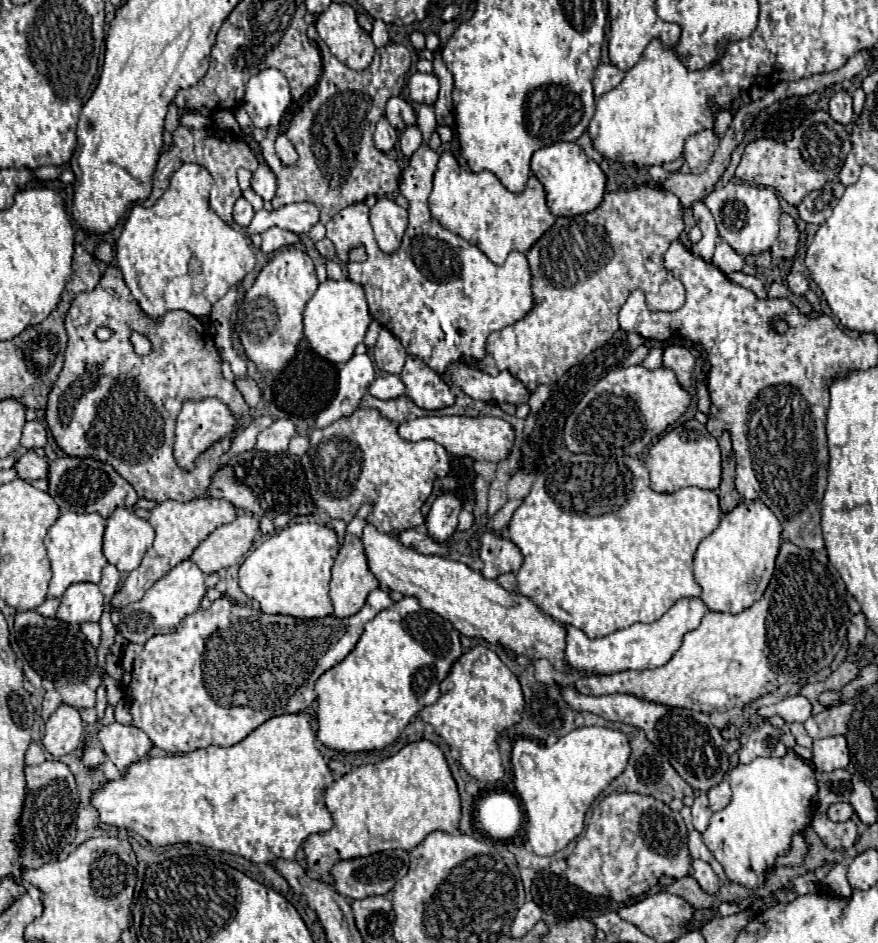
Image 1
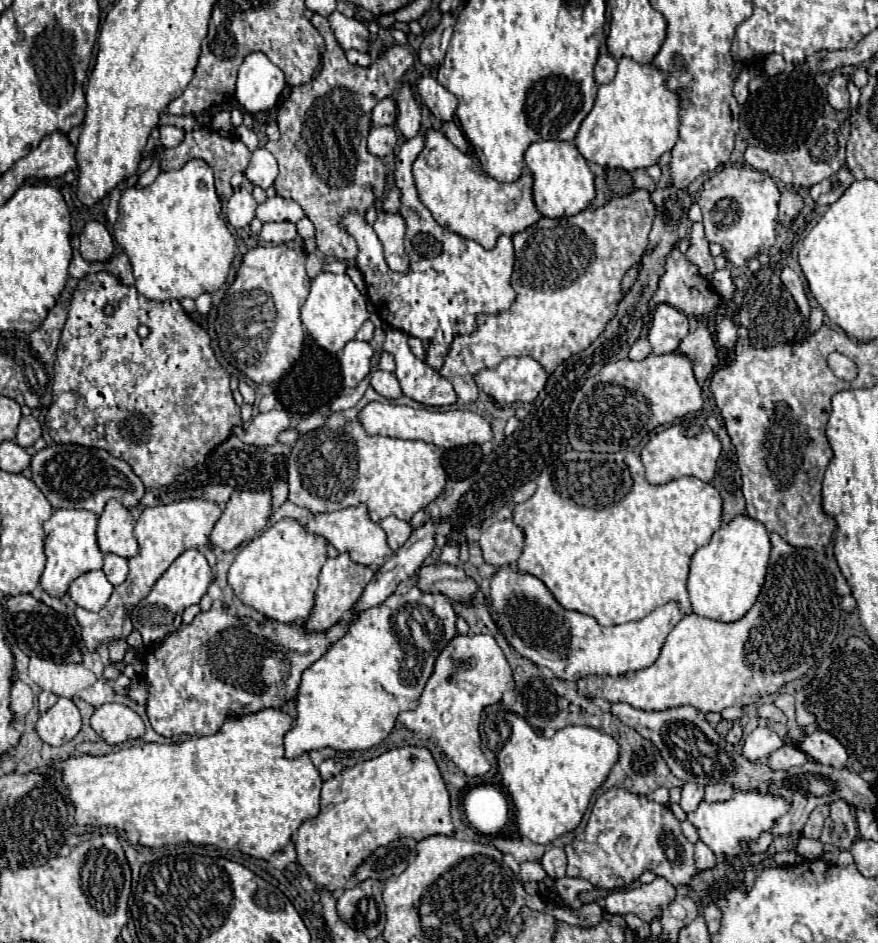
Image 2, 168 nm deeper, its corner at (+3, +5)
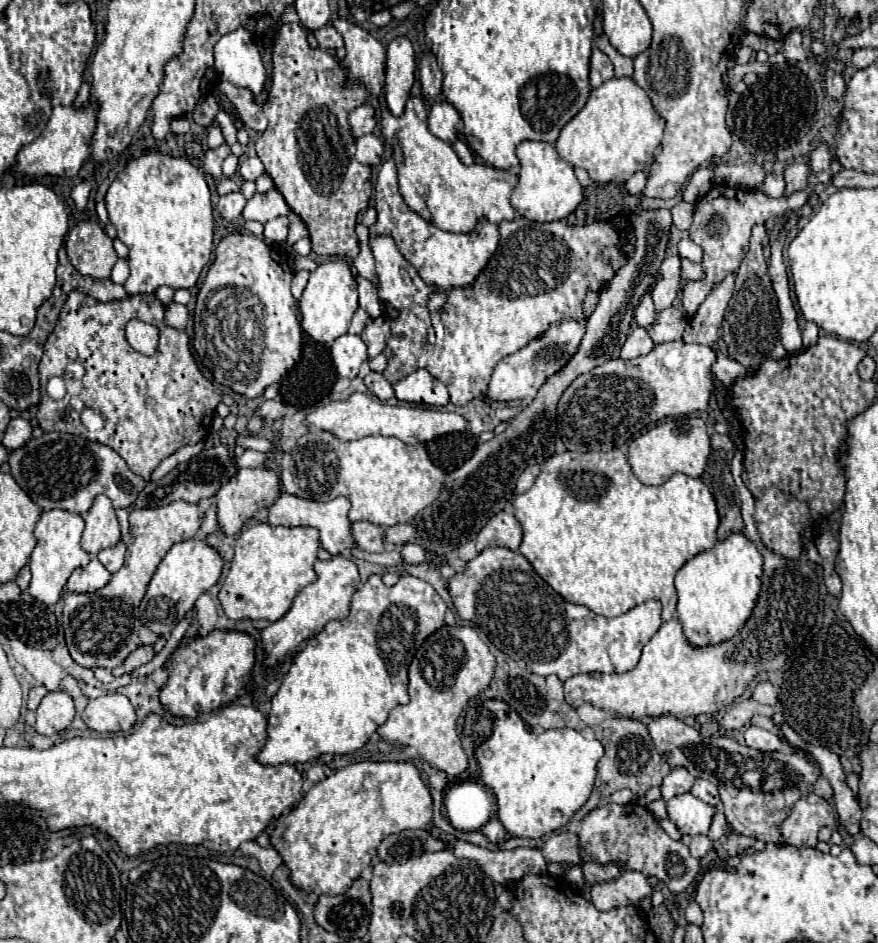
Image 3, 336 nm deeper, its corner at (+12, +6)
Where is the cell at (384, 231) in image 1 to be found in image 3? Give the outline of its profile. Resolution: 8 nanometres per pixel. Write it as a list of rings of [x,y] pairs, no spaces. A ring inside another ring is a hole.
[[[616,216],[610,220],[594,220],[592,224],[584,226],[570,226],[566,220],[558,222],[532,222],[526,218],[516,218],[512,222],[502,222],[500,224],[500,244],[488,266],[482,270],[482,274],[476,278],[472,288],[458,288],[448,292],[448,302],[444,306],[444,312],[438,314],[444,330],[436,332],[432,314],[426,308],[428,302],[428,292],[432,286],[426,286],[424,280],[418,276],[418,272],[410,266],[410,262],[398,252],[392,236],[388,234],[374,234],[370,236],[370,250],[376,260],[376,274],[378,274],[378,296],[382,302],[392,304],[394,308],[400,310],[400,316],[392,320],[392,338],[388,340],[386,346],[386,356],[388,356],[388,366],[384,370],[384,376],[388,382],[398,382],[406,374],[426,368],[434,378],[442,380],[448,386],[450,392],[450,402],[454,406],[464,406],[472,402],[476,396],[486,392],[490,372],[494,364],[520,350],[532,338],[540,338],[544,330],[548,330],[550,324],[554,322],[564,322],[568,318],[576,318],[576,322],[586,322],[584,314],[584,298],[588,292],[600,292],[602,286],[614,276],[612,266],[608,266],[608,258],[602,256],[604,246],[616,246],[626,254],[622,242],[620,242],[620,232],[628,226],[626,216]],[[402,268],[406,268],[410,276],[410,284],[404,282],[402,278]]]

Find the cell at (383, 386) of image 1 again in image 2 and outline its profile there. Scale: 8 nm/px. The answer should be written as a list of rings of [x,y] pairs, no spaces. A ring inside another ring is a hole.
[[[377,369],[377,371],[373,373],[373,377],[371,377],[371,387],[373,387],[379,395],[383,395],[383,397],[387,397],[387,399],[397,399],[397,397],[401,397],[401,387],[399,387],[397,377],[395,377],[393,373],[387,373],[387,371]]]

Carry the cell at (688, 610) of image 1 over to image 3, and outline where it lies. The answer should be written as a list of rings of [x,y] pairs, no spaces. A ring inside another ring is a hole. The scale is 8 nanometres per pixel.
[[[486,548],[484,552],[480,552],[474,560],[468,562],[466,572],[450,578],[448,590],[458,610],[458,616],[464,622],[478,626],[480,632],[498,650],[502,650],[510,658],[524,660],[526,668],[538,676],[556,674],[560,680],[566,680],[582,672],[584,674],[590,674],[590,672],[622,674],[632,670],[640,660],[642,648],[648,644],[648,640],[656,634],[656,630],[662,624],[662,618],[660,618],[662,606],[656,600],[648,600],[618,618],[594,616],[586,606],[566,602],[532,570],[530,562],[520,552],[512,552],[508,548]]]

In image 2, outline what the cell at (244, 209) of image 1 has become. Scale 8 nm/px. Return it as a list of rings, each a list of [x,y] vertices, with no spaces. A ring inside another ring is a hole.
[[[245,178],[240,188],[235,189],[235,193],[231,195],[231,199],[227,203],[227,221],[233,227],[247,227],[251,223],[251,219],[255,217],[257,203],[251,195],[253,188],[254,185]]]

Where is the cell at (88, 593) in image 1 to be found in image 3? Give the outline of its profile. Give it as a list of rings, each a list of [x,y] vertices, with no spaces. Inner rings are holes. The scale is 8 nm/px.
[[[92,558],[92,562],[88,566],[76,568],[72,572],[72,576],[68,578],[66,590],[74,592],[74,594],[90,594],[90,592],[104,588],[110,582],[110,578],[112,578],[112,574],[96,558]]]

